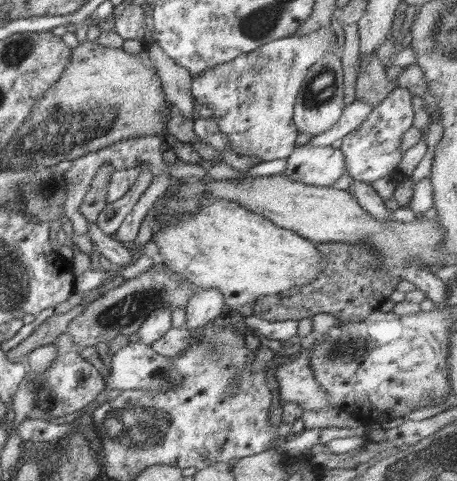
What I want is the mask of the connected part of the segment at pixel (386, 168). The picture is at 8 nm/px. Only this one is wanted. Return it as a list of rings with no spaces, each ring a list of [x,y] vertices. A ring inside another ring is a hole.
[[[395,87],[388,97],[370,111],[358,129],[342,138],[340,149],[346,157],[346,171],[356,181],[372,183],[388,174],[396,175],[402,160],[402,136],[414,123],[413,94]]]

